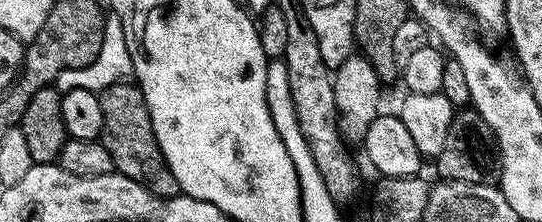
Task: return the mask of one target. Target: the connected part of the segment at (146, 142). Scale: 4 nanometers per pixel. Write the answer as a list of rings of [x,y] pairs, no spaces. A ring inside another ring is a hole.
[[[122,82],[103,89],[99,95],[103,106],[103,130],[100,142],[107,150],[107,154],[111,154],[114,169],[122,172],[127,178],[139,182],[157,196],[168,198],[178,195],[175,174],[171,174],[163,158],[163,150],[159,150],[159,142],[151,126],[151,114],[147,110],[147,102],[140,88],[136,83]]]

